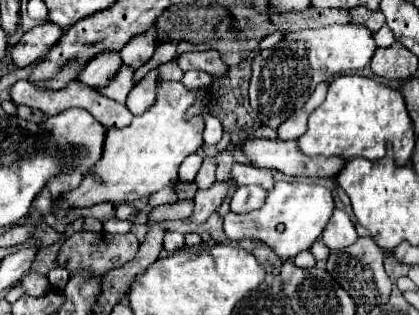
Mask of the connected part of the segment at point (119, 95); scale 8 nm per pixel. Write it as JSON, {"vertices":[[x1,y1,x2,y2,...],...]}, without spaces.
{"vertices":[[123,64,123,66,119,68,119,72,109,80,107,86,95,88,95,90,97,90,99,94,103,94,103,96,115,100,115,102,125,104,127,94,129,94,129,92,133,90,133,86,135,86,133,76,135,76,135,70,133,70,131,66,127,66,127,64]]}

